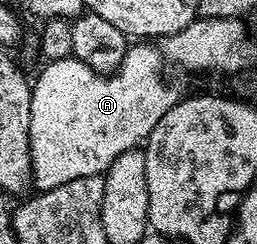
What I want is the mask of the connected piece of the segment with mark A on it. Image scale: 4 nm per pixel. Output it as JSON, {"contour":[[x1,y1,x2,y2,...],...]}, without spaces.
{"contour":[[152,43,129,44,120,65,109,73,97,72,73,56,48,61,36,81,34,77,30,99,30,155,35,188,43,191,62,187,62,183,70,183,70,179,99,177,108,172,123,152,140,149,150,131,158,127,158,119,182,97,182,93,160,74,160,65,159,48]]}

